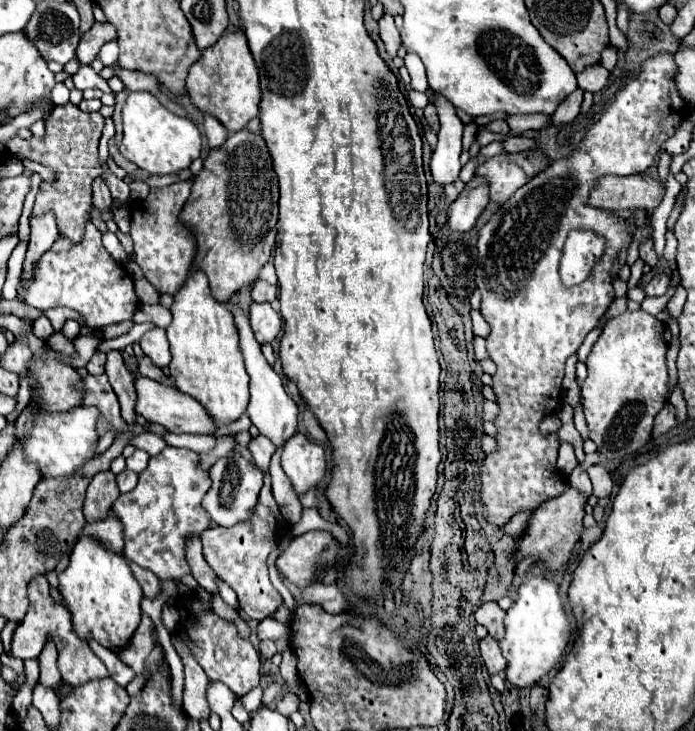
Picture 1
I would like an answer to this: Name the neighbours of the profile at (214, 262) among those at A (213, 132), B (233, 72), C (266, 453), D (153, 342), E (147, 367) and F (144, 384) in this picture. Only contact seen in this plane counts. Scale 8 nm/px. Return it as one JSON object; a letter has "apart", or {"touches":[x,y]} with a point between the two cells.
{"A":{"touches":[222,143]},"B":{"touches":[238,130]},"C":"apart","D":"apart","E":"apart","F":"apart"}

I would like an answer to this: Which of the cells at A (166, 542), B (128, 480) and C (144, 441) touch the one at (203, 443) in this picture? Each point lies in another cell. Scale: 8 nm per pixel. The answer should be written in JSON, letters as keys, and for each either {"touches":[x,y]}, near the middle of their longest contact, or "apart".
{"A":{"touches":[184,448]},"B":"apart","C":{"touches":[164,440]}}

